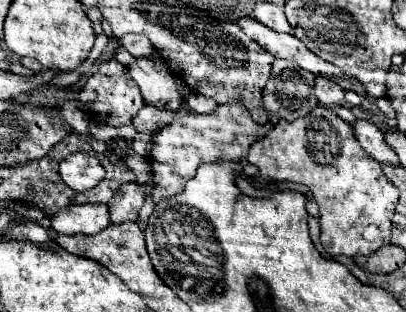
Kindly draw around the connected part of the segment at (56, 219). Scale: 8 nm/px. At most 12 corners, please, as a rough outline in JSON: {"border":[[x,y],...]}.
{"border":[[105,203],[71,205],[51,217],[57,233],[95,235],[109,225]]}

